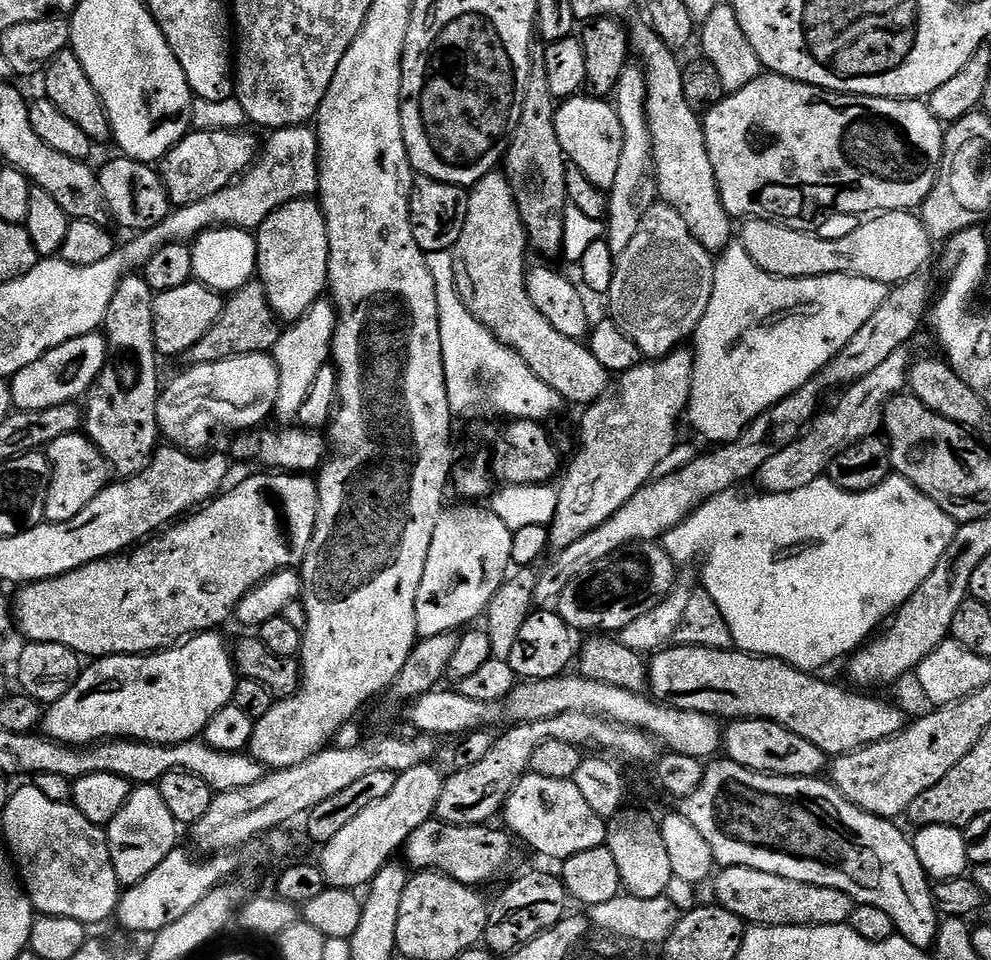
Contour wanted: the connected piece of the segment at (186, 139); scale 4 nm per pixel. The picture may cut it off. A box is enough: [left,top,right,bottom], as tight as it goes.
[158,130,258,205]

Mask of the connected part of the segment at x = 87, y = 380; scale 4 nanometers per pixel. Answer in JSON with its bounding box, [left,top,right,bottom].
[11,335,108,412]

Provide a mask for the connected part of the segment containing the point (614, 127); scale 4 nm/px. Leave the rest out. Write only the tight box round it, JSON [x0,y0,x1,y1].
[556,94,622,189]

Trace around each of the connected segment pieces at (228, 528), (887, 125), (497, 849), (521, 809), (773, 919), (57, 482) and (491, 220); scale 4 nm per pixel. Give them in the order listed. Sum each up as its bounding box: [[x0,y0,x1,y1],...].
[[14,474,318,658],[702,74,946,226],[402,818,513,886],[502,774,608,862],[714,866,854,926],[44,432,109,524],[451,170,610,406]]

